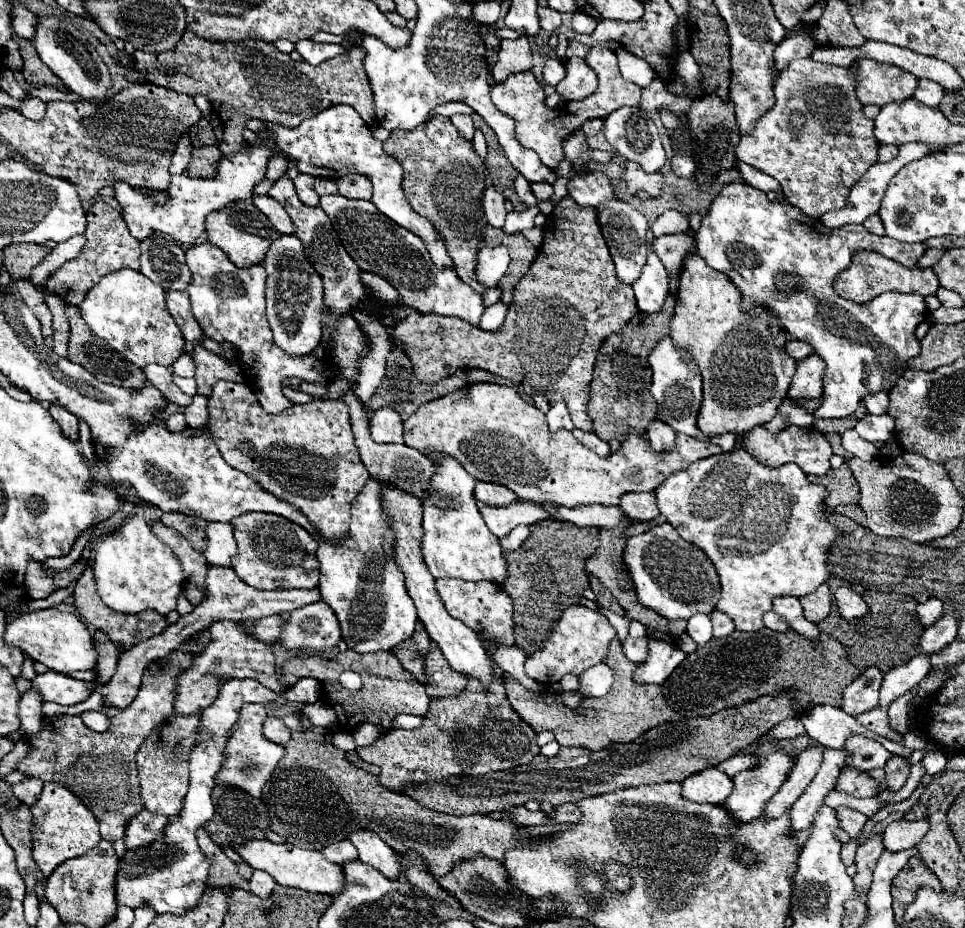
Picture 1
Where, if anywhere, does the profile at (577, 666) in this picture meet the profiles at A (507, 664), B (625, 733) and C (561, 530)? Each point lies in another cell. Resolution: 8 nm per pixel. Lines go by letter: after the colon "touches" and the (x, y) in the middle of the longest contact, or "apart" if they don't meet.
A: touches (530, 676)
B: touches (608, 649)
C: touches (553, 627)

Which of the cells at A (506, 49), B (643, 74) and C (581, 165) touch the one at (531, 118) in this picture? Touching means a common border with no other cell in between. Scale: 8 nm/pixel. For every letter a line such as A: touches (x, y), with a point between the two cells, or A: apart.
A: touches (510, 74)
B: touches (622, 74)
C: touches (564, 139)

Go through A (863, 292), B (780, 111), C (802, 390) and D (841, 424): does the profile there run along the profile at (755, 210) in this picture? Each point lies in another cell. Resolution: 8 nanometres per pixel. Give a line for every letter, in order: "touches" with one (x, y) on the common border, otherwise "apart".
A: touches (881, 293)
B: touches (762, 171)
C: touches (824, 372)
D: touches (836, 417)

